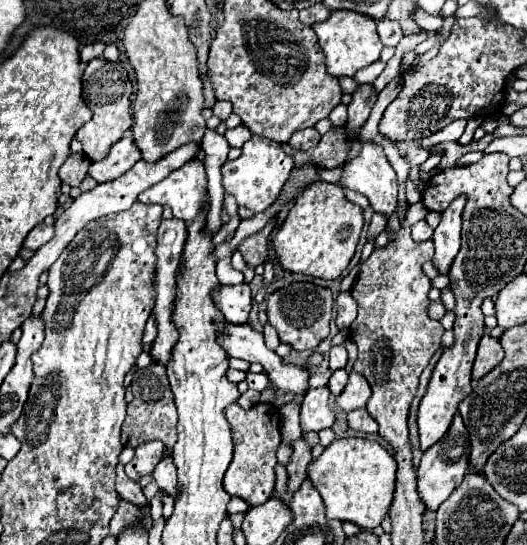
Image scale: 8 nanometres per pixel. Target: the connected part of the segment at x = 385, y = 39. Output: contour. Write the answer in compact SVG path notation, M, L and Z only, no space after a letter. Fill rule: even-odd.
M379 20L377 32L379 32L379 38L381 38L383 46L397 46L399 40L403 38L401 26L395 24L395 22L391 22L391 20Z

